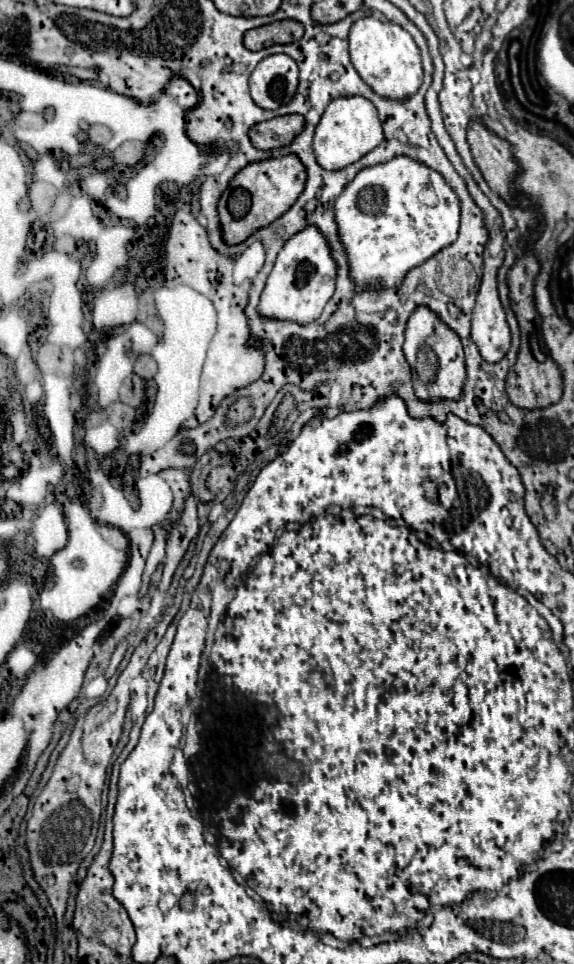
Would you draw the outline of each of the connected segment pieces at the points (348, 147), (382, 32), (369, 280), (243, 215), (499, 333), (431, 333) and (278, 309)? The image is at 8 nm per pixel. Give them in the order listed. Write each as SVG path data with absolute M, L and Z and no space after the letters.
M338 96L328 104L328 108L324 110L324 116L316 126L314 154L322 168L340 170L360 160L364 154L376 148L382 140L384 140L384 132L382 132L376 106L364 96Z
M374 16L360 18L350 28L350 58L360 78L380 96L402 100L414 94L422 84L420 50L412 36L398 24L382 22Z
M394 156L384 164L362 168L354 180L344 188L336 200L336 222L340 228L340 240L346 246L350 260L350 276L358 288L380 284L384 288L402 282L404 274L432 258L438 250L450 246L460 228L460 200L448 186L444 176L410 156Z
M286 154L280 158L268 158L262 162L252 162L244 166L224 190L218 214L222 224L222 236L228 244L238 244L246 240L252 232L262 226L268 226L276 218L280 218L302 194L306 184L306 168L296 154Z
M484 250L484 268L482 268L482 280L480 280L480 292L476 298L474 314L472 314L472 340L476 342L480 354L488 362L498 362L504 358L504 354L510 348L510 328L506 322L506 314L498 296L498 268L502 266L504 250L496 256L490 254L490 250Z
M418 306L416 312L406 322L404 332L404 354L412 368L414 390L420 400L434 400L434 398L460 398L462 384L466 378L466 364L464 364L464 350L460 336L436 316L428 306Z
M312 224L294 234L280 250L276 264L266 280L266 288L260 296L258 312L268 318L292 320L298 324L314 322L336 288L336 260L332 260L332 248L326 236Z

